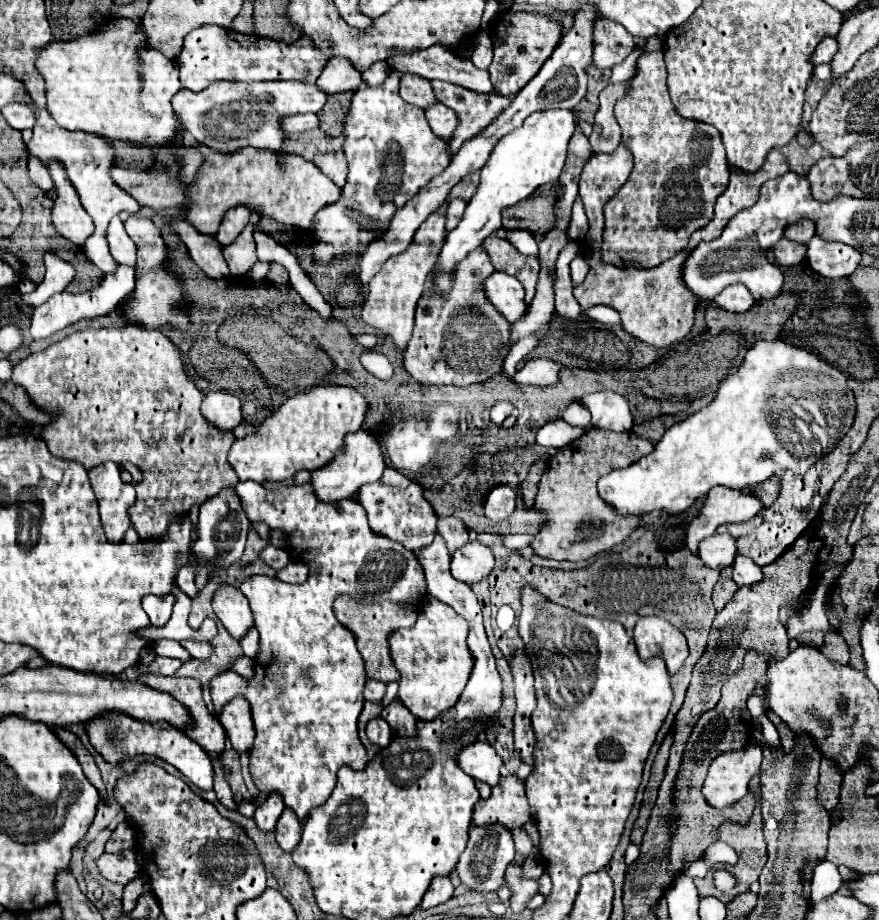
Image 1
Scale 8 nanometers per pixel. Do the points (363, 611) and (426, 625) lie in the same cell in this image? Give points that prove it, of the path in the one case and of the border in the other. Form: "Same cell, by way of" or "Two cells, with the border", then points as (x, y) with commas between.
Two cells, with the border (398, 682), (400, 674), (395, 670), (394, 664), (390, 659), (388, 639), (399, 628), (410, 628), (416, 624), (421, 606), (423, 605), (422, 601)

